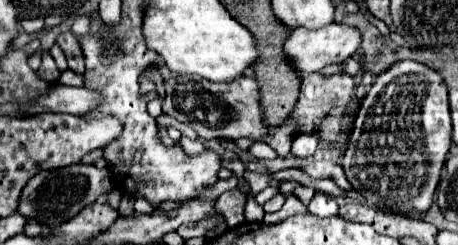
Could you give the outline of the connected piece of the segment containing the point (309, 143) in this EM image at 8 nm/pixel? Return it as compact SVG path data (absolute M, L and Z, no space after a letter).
M300 132L300 134L296 134L294 140L292 140L292 154L294 154L296 158L308 160L308 158L312 158L312 154L316 152L316 148L318 148L318 138L316 138L316 136L310 136L310 134Z

